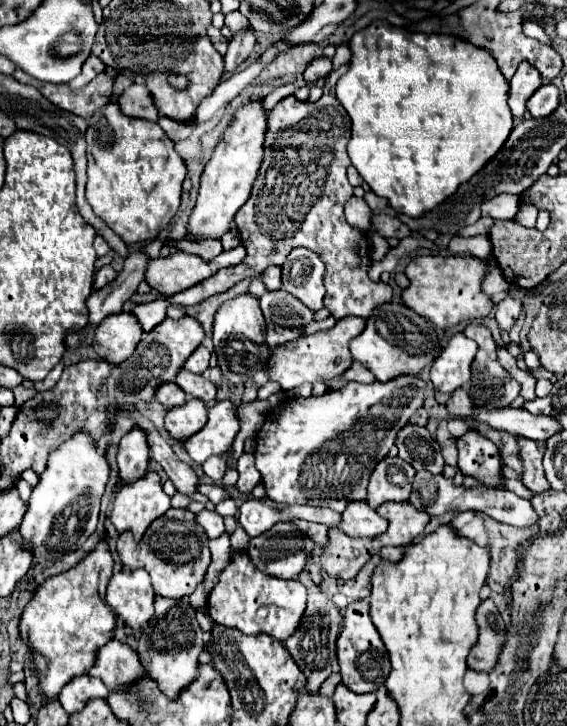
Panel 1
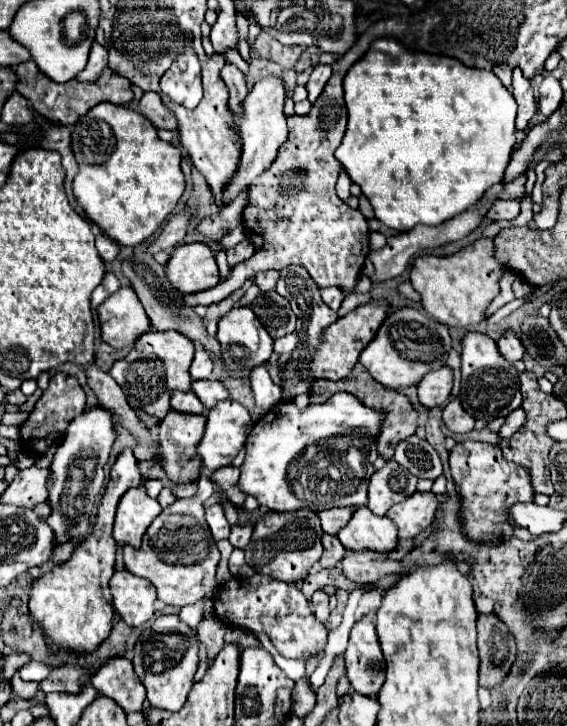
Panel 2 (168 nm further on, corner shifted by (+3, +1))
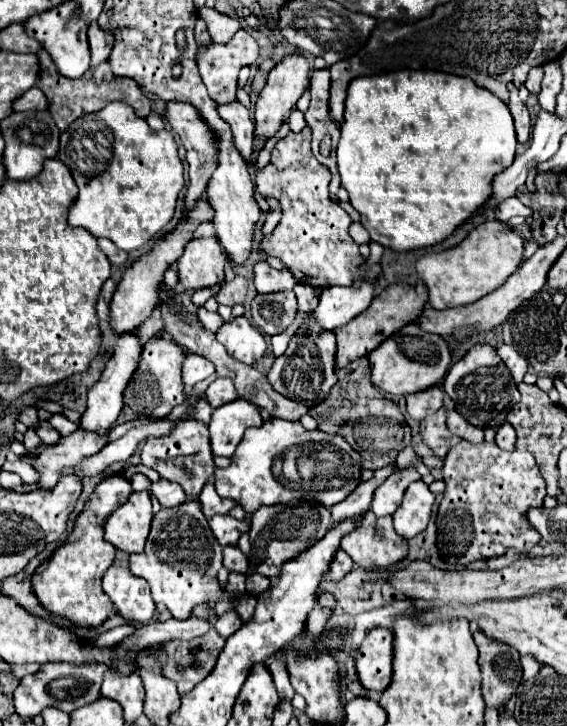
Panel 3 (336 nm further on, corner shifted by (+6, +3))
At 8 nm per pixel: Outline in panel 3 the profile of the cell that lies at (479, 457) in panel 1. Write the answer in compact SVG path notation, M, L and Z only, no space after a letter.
M459 441L443 463L445 493L437 515L437 545L443 557L459 565L477 559L493 559L507 549L531 551L541 535L527 523L527 509L541 507L545 483L527 451L503 451L495 443Z

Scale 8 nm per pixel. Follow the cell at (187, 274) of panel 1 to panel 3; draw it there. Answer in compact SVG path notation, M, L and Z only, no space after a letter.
M217 237L191 239L177 259L179 283L187 291L221 285L225 279L227 257Z

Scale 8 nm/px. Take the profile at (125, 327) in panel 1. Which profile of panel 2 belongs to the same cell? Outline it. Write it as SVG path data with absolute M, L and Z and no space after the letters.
M120 287L98 307L102 339L114 349L132 347L150 329L150 317L142 309L138 295L130 287Z

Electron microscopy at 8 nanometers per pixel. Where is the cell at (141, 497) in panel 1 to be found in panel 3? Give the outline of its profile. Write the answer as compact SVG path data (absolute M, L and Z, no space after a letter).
M147 491L141 493L131 493L127 503L123 503L105 523L105 539L113 543L117 549L127 551L127 553L141 553L145 547L145 539L149 535L149 525L151 525L151 499Z

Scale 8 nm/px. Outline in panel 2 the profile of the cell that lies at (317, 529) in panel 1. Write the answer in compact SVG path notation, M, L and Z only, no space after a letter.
M324 535L322 537L322 545L324 545L324 555L320 559L320 565L324 569L332 569L336 567L342 557L344 557L344 549L342 549L342 543L338 541L338 537L332 537L332 535Z

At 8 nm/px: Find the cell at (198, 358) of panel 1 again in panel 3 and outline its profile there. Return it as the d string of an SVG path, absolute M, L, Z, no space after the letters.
M187 353L185 363L183 363L183 383L187 389L193 387L195 383L207 379L213 373L215 373L215 365L209 359L195 355L195 353Z

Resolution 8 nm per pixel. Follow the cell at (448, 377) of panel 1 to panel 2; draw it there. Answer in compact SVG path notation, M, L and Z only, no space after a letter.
M442 367L438 371L430 371L418 383L418 401L428 409L440 407L450 397L450 391L452 391L452 371L448 367Z

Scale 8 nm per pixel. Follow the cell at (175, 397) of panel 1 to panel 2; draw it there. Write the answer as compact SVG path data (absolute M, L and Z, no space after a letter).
M174 391L172 393L172 409L178 413L190 413L190 415L204 415L206 413L204 405L198 401L194 391L188 391L188 393Z

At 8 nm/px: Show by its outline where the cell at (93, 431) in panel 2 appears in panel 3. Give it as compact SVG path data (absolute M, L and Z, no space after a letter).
M133 333L121 335L119 341L117 341L117 345L115 345L113 357L109 359L109 363L103 369L101 379L89 391L87 409L81 415L81 419L79 419L79 427L83 431L93 431L93 433L103 435L103 433L107 433L113 427L113 423L117 421L117 417L121 413L121 407L123 407L123 389L127 387L127 383L129 383L129 379L131 379L131 375L133 375L133 371L137 367L139 355L141 355L141 345L137 341L137 337Z

